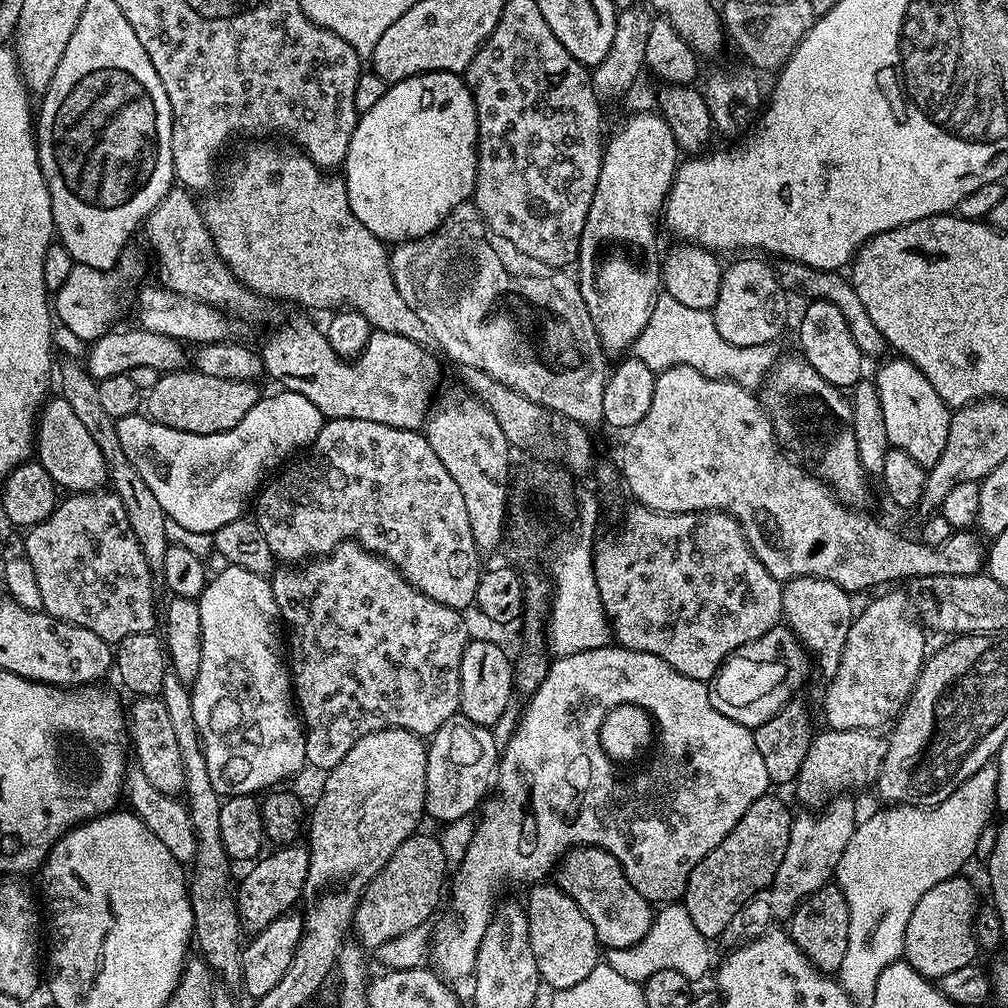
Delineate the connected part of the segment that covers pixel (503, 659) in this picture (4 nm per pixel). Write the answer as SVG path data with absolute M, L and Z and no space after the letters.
M469 639L460 667L459 715L470 718L478 726L491 728L513 703L515 686L514 660L504 653L503 646L492 640Z

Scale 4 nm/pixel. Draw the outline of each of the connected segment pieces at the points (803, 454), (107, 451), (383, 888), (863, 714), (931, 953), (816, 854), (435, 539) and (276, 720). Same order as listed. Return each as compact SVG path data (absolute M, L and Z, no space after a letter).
M783 360L768 373L758 392L777 442L790 450L797 461L811 465L845 504L860 506L856 504L867 498L868 484L864 481L866 473L858 458L858 438L854 438L851 399L841 389L826 382L807 360Z
M76 358L61 359L58 364L58 376L60 372L60 392L59 395L66 402L70 402L70 410L74 410L75 416L81 419L86 430L97 443L102 451L104 461L107 463L108 478L111 489L122 500L126 507L126 516L130 521L131 529L134 530L135 537L138 538L139 545L142 546L143 556L147 560L154 574L162 573L163 559L169 541L164 528L166 514L159 505L155 495L151 493L149 486L143 481L142 476L134 469L133 463L126 458L125 451L118 439L116 421L106 414L106 409L102 407L98 399L98 383L89 375L85 365Z
M417 834L406 838L406 842L402 842L402 846L398 846L398 850L394 850L394 854L390 858L390 862L386 862L386 866L382 866L382 870L373 878L372 883L360 893L360 904L356 907L356 913L352 915L352 932L354 933L355 939L359 943L363 944L365 949L375 950L382 947L386 942L390 942L392 938L398 938L402 934L406 934L410 930L415 928L423 928L429 922L428 919L436 912L436 907L440 904L440 895L445 895L446 892L446 880L444 884L444 875L447 874L448 869L450 869L450 863L446 856L443 853L443 847L440 845L439 839L435 835L432 836L423 836L423 834Z
M888 592L870 601L864 613L853 619L838 670L827 681L825 725L838 730L880 730L883 724L891 725L904 711L924 668L923 631L921 621L914 615L913 601L908 601L906 593Z
M957 874L948 880L938 882L934 890L926 890L910 914L910 926L906 926L903 959L918 970L926 979L938 982L954 970L973 963L978 953L978 929L976 917L976 888L963 875Z
M842 794L830 800L817 811L820 812L817 816L793 815L782 866L778 866L778 874L763 897L764 904L774 919L787 921L801 900L825 887L835 877L838 858L842 858L842 850L846 850L846 842L850 842L858 823L856 804L848 798Z
M358 418L325 419L316 441L296 462L297 464L293 468L285 467L279 473L281 476L277 480L269 479L260 488L254 500L256 525L260 527L262 534L266 534L266 542L270 542L270 550L276 555L277 561L307 562L313 558L331 554L340 544L355 541L355 543L361 544L367 552L382 556L391 562L404 575L405 580L410 581L419 592L426 594L426 598L430 598L434 602L442 602L442 606L450 606L457 610L471 609L475 605L476 591L482 571L482 565L480 565L482 553L474 542L474 533L470 531L470 518L466 514L466 505L462 493L458 491L458 485L455 484L454 478L450 478L446 466L442 466L442 462L438 462L438 454L434 454L434 450L430 450L430 442L423 431L411 428L395 428L378 422L362 422Z
M231 566L221 567L221 572L211 577L204 587L198 601L202 614L202 666L199 667L198 678L191 684L191 696L193 702L194 722L200 731L200 743L203 745L206 760L206 769L209 770L210 782L221 798L238 796L251 797L253 794L263 793L273 786L280 786L283 780L288 780L300 767L306 764L306 742L304 741L304 729L302 717L298 711L298 705L292 691L292 674L289 661L286 659L286 644L282 639L282 621L278 602L274 598L274 590L271 583L265 577L258 574L250 574L250 570L242 570Z

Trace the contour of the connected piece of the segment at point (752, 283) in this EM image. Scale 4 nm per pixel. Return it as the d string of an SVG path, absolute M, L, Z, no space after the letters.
M736 260L732 265L724 268L722 286L718 294L716 307L711 309L714 322L718 326L718 334L726 338L726 342L734 342L734 346L762 346L775 345L776 339L784 332L788 324L788 296L775 267L771 268L764 260Z

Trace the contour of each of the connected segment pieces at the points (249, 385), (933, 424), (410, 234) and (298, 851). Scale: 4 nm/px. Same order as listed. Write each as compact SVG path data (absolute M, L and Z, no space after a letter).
M195 370L166 372L161 374L158 382L154 382L152 389L146 393L146 415L162 426L190 434L229 432L238 426L238 422L242 422L242 418L246 418L246 414L250 414L250 406L260 401L262 392L256 387L250 380L210 378L210 374Z
M903 358L885 359L874 375L878 398L882 398L882 419L886 422L886 438L889 445L900 448L914 462L926 470L936 464L945 449L946 436L949 433L952 412L948 405L938 398L938 390L926 382L926 374L918 366Z
M423 72L421 76L411 76L397 84L389 84L386 94L382 94L382 99L377 104L370 106L370 110L359 113L354 134L350 138L350 150L346 150L346 158L342 165L342 179L350 198L350 210L354 210L354 218L358 218L358 222L362 222L362 226L366 226L370 234L385 242L417 240L430 235L459 204L467 204L473 199L476 191L477 134L476 103L467 83L457 73Z
M293 842L272 851L276 852L269 851L249 867L253 868L245 874L244 881L240 884L240 892L238 888L240 922L247 931L249 928L249 933L252 934L261 932L266 926L270 926L270 922L274 922L289 910L295 909L292 907L295 904L297 907L304 895L304 883L308 873L307 847Z

